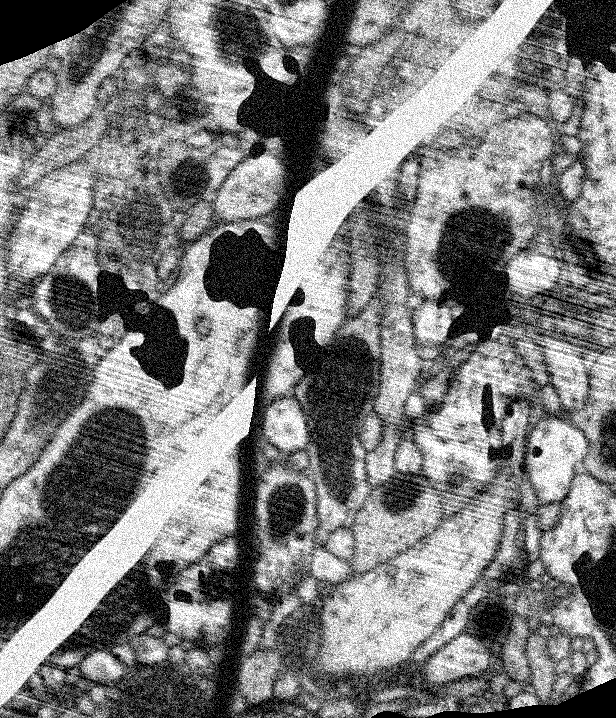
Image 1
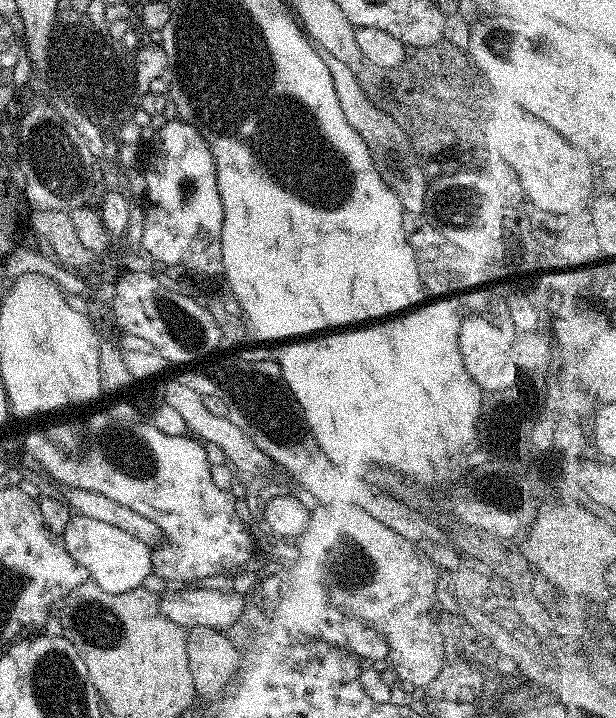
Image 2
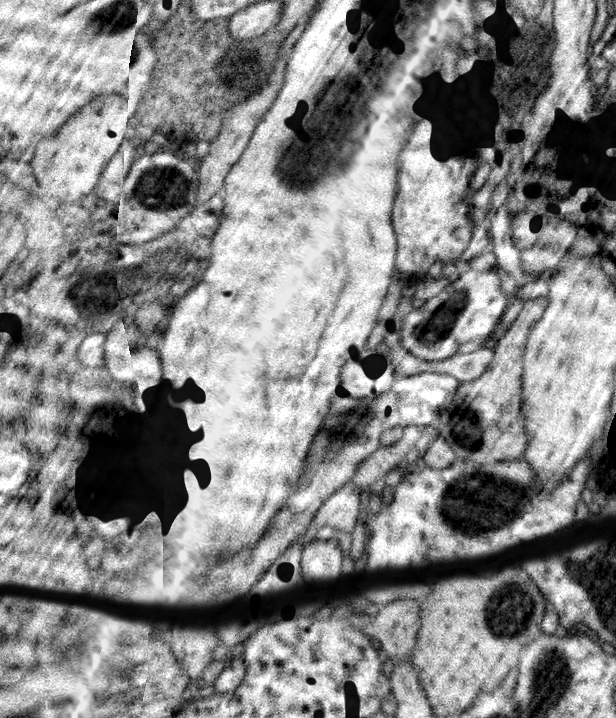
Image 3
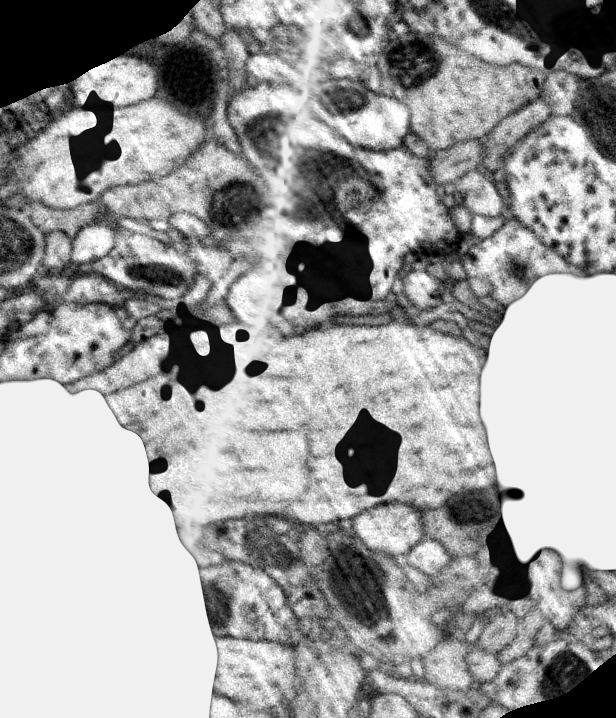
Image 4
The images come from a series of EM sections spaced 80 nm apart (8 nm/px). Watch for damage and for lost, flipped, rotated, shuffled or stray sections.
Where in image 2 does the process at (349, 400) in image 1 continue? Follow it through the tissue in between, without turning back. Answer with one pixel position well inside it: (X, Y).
(258, 402)

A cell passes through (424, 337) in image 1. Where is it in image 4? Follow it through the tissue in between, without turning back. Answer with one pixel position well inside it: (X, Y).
(424, 291)

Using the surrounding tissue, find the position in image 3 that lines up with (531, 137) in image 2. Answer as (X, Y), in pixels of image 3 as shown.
(93, 129)

